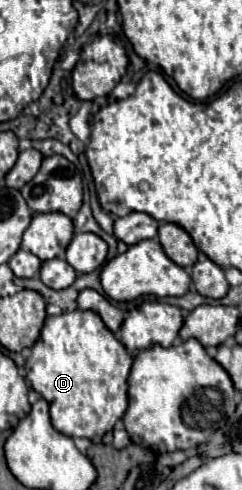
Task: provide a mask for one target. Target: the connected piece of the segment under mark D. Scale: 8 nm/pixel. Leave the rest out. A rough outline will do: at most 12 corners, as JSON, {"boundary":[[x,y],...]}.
{"boundary":[[95,312],[47,316],[25,362],[65,436],[127,410],[131,356]]}

